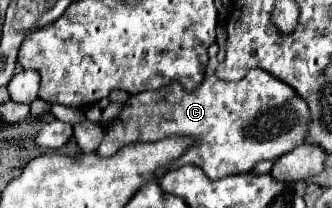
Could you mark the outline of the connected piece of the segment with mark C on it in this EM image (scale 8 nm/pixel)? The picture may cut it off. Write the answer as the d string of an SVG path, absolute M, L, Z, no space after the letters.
M253 69L237 83L209 75L193 91L185 91L179 83L171 83L157 91L133 95L119 117L105 127L105 137L97 153L101 157L111 157L129 143L151 143L171 135L189 135L195 143L171 165L171 169L193 163L201 167L209 179L221 179L235 173L249 173L259 161L277 159L303 145L307 127L309 107L301 95L267 71Z

